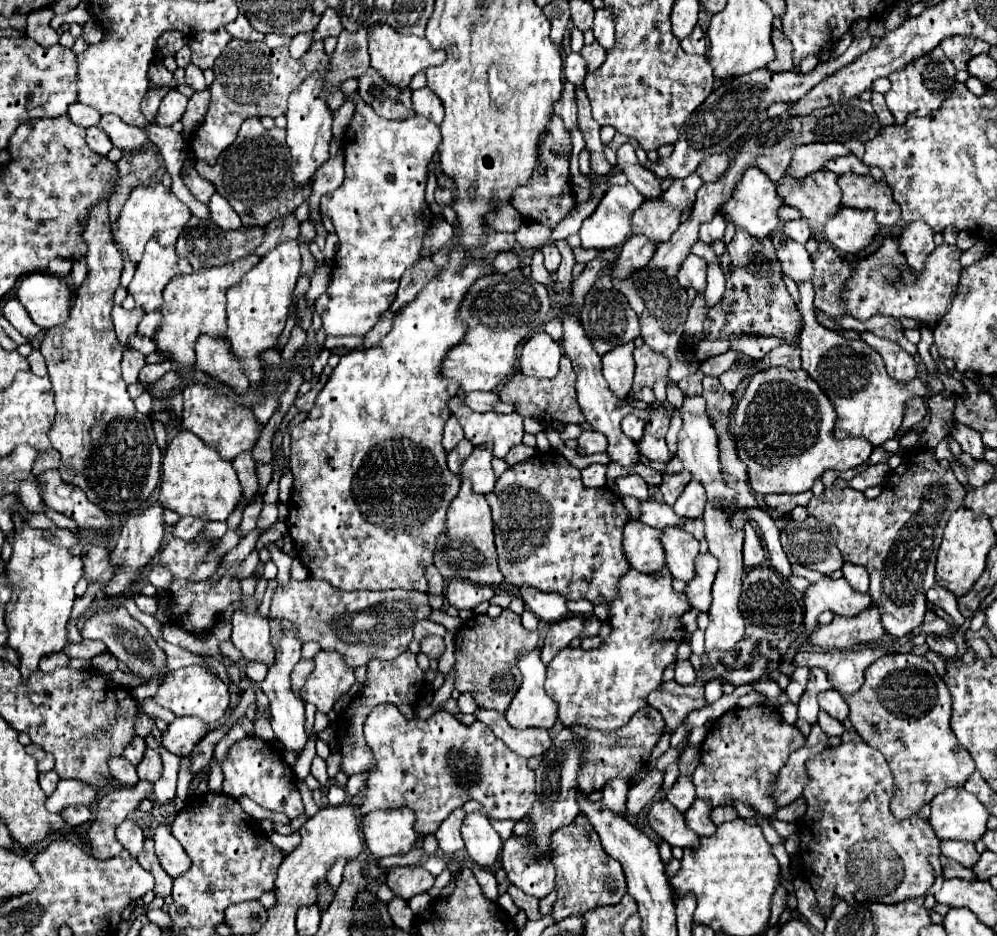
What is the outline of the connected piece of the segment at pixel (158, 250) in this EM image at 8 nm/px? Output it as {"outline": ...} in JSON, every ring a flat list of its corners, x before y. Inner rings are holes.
{"outline":[[155,238,147,242,145,246,145,252,143,252,143,258,141,262,137,264,137,270,135,270,135,276,131,280,131,284,127,286,129,294,135,298,137,306,145,308,145,312,151,312,151,310,157,310,161,308,163,304,163,288,167,286,167,282,171,280,171,276,179,276,181,272,191,272,191,264,187,260,183,260,177,252,175,252,175,246,161,246]]}

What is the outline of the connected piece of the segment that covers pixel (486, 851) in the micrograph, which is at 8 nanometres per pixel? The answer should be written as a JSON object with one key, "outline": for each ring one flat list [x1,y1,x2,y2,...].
{"outline":[[471,812,465,816,461,826,461,836,465,840,465,848,473,862,477,862,483,868,491,868,497,862,503,840,493,830,489,818,483,812]]}

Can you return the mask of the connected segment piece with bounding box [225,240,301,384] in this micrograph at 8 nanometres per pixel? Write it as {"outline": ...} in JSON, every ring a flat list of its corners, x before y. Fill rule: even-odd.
{"outline":[[285,240,285,242,277,244,273,250,269,250,249,272,245,272,245,276,241,278,239,284,235,284,227,290,227,332,225,332,225,336,231,342,233,352,245,362,243,368,247,368,247,376,249,376,251,384,257,384,263,376,263,362,259,360,259,352,265,348,275,348,275,342,285,328,287,310,289,310,291,298,293,298,293,290,295,290,299,272,301,272,299,244,297,244,297,240]]}

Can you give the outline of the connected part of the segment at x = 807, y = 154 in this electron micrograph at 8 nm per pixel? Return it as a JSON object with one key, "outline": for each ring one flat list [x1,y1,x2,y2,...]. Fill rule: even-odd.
{"outline":[[817,142,817,144,807,144,807,146,799,146,793,154,791,160,791,168,789,172,795,176,805,176,809,172,819,170,821,166,825,166,827,162,827,154,830,159,837,158,837,156,847,156,851,154,849,148,841,142]]}

